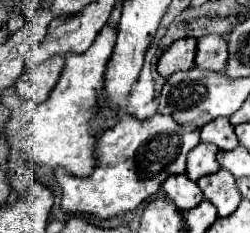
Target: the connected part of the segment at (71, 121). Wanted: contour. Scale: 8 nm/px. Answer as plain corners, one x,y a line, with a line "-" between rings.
109,23
101,29
99,37
85,53
65,55
65,69
59,79
59,85
55,85
49,99
37,107
31,123
19,137
21,151
27,155
25,165
45,165
51,169
63,167
67,173
79,179
89,177
89,173
93,171
93,149
97,141
89,129
89,119
93,117
99,105
97,89
102,89
104,93
103,73
113,53
113,45
115,27

